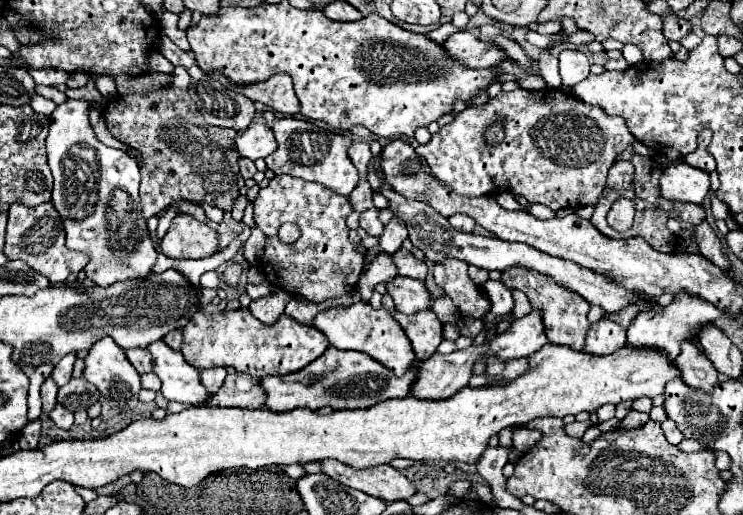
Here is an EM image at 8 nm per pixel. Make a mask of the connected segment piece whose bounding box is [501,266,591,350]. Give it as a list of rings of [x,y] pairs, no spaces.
[[[511,266],[507,270],[501,272],[501,282],[507,286],[507,288],[515,288],[515,290],[521,290],[533,310],[539,310],[543,314],[543,324],[545,324],[545,334],[549,338],[549,342],[553,344],[565,344],[565,346],[571,346],[573,350],[581,350],[583,342],[585,342],[585,334],[589,330],[589,320],[587,320],[587,314],[589,314],[589,302],[585,302],[585,298],[581,298],[577,292],[557,284],[553,278],[537,272],[537,270],[527,270],[525,266]]]

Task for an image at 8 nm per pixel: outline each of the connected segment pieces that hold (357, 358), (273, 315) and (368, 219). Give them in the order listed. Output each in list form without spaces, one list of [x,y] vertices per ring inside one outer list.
[[[329,346],[325,354],[307,364],[303,370],[287,376],[265,376],[261,378],[261,386],[265,386],[267,392],[267,408],[273,412],[289,412],[295,408],[319,410],[321,406],[331,406],[333,410],[347,410],[373,406],[389,398],[405,398],[409,396],[415,380],[417,362],[403,376],[395,376],[389,368],[363,352],[337,350],[335,346]]]
[[[277,288],[273,294],[269,294],[265,298],[259,298],[259,300],[253,300],[249,304],[249,310],[259,322],[265,322],[267,326],[271,326],[273,322],[279,320],[279,316],[283,314],[283,310],[285,310],[285,306],[291,298],[293,296],[287,290]]]
[[[371,208],[371,210],[361,212],[361,228],[363,228],[369,236],[379,236],[381,230],[383,230],[383,224],[379,222],[377,212],[379,212],[377,208]]]

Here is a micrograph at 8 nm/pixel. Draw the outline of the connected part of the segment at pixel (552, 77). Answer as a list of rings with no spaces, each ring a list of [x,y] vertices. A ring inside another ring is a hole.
[[[550,48],[541,52],[541,56],[539,56],[539,68],[541,68],[541,76],[545,78],[547,86],[551,86],[551,88],[559,88],[561,86],[557,56],[551,52]]]

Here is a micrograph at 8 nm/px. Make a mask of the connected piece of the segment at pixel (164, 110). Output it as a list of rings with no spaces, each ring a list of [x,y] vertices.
[[[177,66],[171,72],[171,76],[173,80],[165,88],[159,88],[155,92],[117,94],[115,98],[109,100],[105,110],[105,124],[107,124],[107,130],[113,134],[113,138],[137,148],[143,156],[141,188],[139,188],[141,214],[143,218],[151,218],[175,200],[187,200],[195,204],[207,202],[221,210],[231,210],[233,202],[239,198],[239,188],[245,186],[245,180],[239,176],[239,164],[237,164],[239,154],[237,154],[237,148],[233,146],[233,138],[237,132],[229,128],[209,126],[201,118],[201,114],[197,114],[197,108],[187,94],[191,76],[187,74],[185,68]]]

